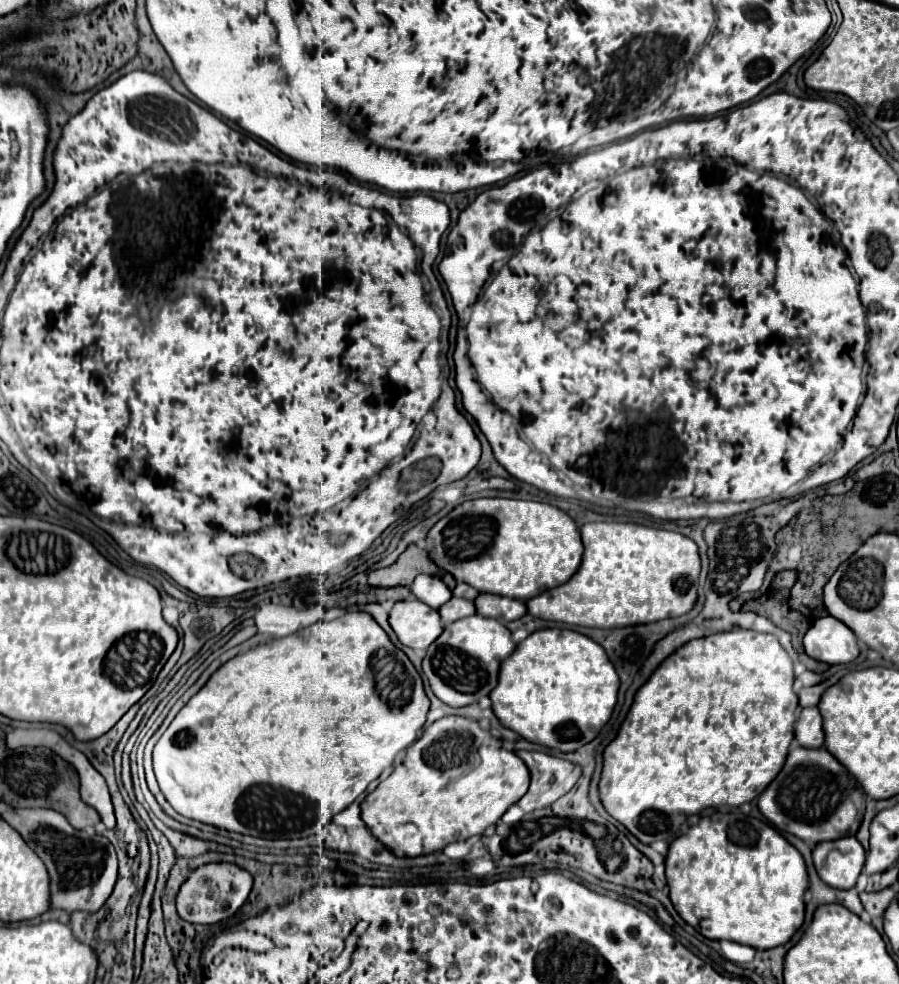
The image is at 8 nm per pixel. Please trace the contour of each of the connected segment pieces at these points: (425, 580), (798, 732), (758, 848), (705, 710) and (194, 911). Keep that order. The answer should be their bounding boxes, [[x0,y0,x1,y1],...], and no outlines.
[[409,575,453,609],[795,707,823,747],[665,813,807,949],[599,629,797,843],[177,863,253,925]]

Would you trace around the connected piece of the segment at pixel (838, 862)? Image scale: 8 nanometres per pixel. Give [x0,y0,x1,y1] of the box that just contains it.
[813,835,865,889]

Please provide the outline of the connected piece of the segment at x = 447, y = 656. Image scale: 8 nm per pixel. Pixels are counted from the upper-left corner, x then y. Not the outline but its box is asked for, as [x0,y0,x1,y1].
[423,615,515,707]

